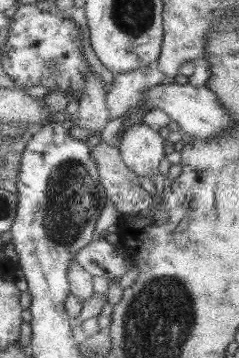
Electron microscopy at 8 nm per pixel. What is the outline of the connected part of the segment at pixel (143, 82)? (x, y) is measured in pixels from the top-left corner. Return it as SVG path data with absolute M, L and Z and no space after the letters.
M156 63L129 73L116 74L105 100L110 119L118 119L128 114L129 109L136 109L145 99L145 93L153 86L164 84L166 79Z

